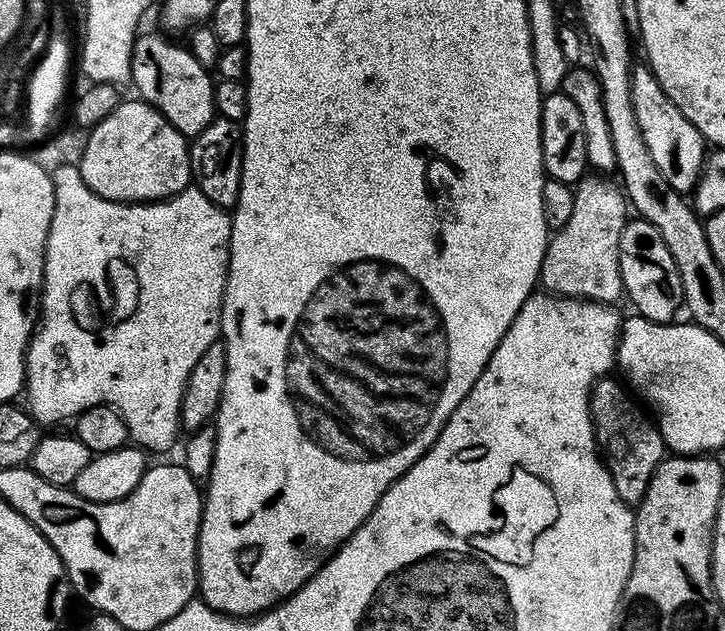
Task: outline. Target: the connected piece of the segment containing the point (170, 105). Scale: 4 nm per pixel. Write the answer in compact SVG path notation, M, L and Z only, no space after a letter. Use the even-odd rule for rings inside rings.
M156 32L149 36L137 36L133 46L131 83L139 91L139 99L155 106L167 118L170 126L178 129L185 138L195 138L217 117L214 76L205 64L194 58L194 54L183 43L175 44L174 41L167 40L172 38L164 36L159 36Z

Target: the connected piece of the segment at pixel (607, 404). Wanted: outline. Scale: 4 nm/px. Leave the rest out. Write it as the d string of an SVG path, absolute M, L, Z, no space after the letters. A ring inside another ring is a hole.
M597 379L592 387L592 429L602 463L614 482L614 490L618 490L618 498L622 498L624 504L635 506L642 502L654 470L666 459L666 449L662 434L649 413L619 379L612 379Z

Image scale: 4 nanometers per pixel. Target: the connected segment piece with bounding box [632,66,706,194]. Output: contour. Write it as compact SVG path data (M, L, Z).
M636 66L632 70L632 101L634 102L634 118L638 118L638 130L642 130L642 138L646 142L646 150L650 150L650 158L654 158L654 166L662 170L662 178L674 186L681 194L688 194L700 182L700 174L704 171L706 159L706 141L704 135L674 106L674 102L656 80L651 68Z

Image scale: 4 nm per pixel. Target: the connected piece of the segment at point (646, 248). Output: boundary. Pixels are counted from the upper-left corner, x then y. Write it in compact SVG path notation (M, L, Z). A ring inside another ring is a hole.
M639 218L627 219L620 234L619 240L619 268L626 298L632 302L637 315L644 316L648 321L656 321L659 324L671 323L677 316L676 312L683 307L684 295L682 294L682 278L679 277L678 266L670 255L666 242L662 239L654 225Z

